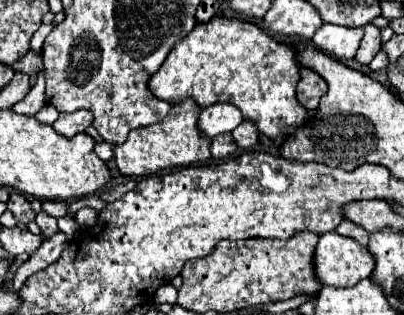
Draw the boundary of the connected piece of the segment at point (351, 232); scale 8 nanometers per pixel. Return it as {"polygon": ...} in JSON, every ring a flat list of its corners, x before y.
{"polygon":[[344,220,344,222,340,224,340,228,336,228,336,232,342,234,342,236,348,236,348,238,354,238,354,240,360,242,362,246,368,244,368,232,366,232,362,226,358,226,358,224,350,222,350,220]]}

